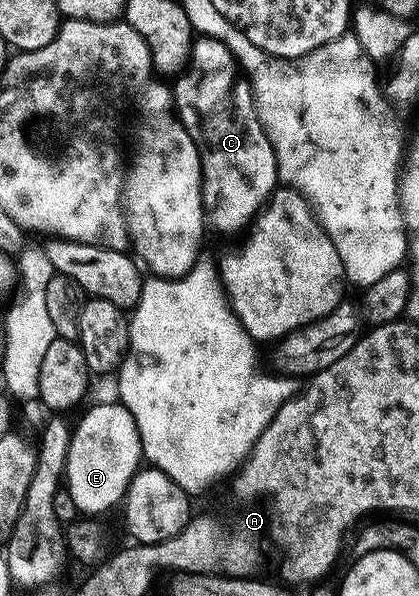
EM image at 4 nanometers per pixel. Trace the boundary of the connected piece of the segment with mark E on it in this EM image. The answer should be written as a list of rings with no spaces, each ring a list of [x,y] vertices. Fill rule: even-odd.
[[[115,400],[101,402],[91,407],[72,429],[64,472],[65,487],[67,492],[71,493],[73,504],[77,506],[79,512],[85,516],[101,516],[118,501],[120,503],[126,497],[127,488],[139,470],[142,456],[136,422],[127,407]]]

